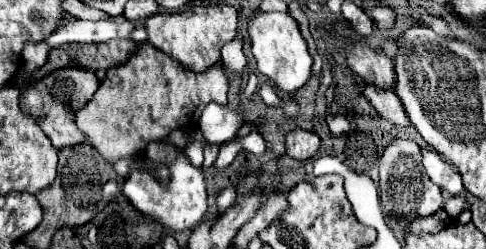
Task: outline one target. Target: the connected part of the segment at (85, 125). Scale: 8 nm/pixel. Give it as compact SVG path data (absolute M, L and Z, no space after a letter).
M143 41L143 43L137 45L137 51L133 55L129 55L129 59L123 65L111 67L105 73L105 77L103 77L99 89L95 91L93 99L89 99L79 111L75 111L75 125L85 133L91 147L95 151L99 151L107 163L113 165L115 161L119 161L123 157L139 155L147 141L165 139L177 127L195 129L199 113L205 107L205 103L215 101L215 103L225 105L227 103L227 91L229 91L229 81L223 73L221 63L211 65L203 73L195 73L195 71L181 67L177 61L167 57L163 51L153 47L149 41Z

